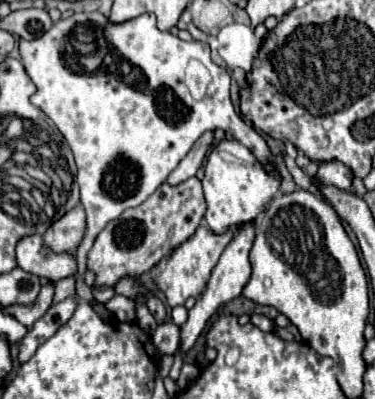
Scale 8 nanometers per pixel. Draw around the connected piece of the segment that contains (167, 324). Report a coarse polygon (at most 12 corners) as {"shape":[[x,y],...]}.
{"shape":[[164,321],[152,341],[162,355],[174,355],[180,327]]}

